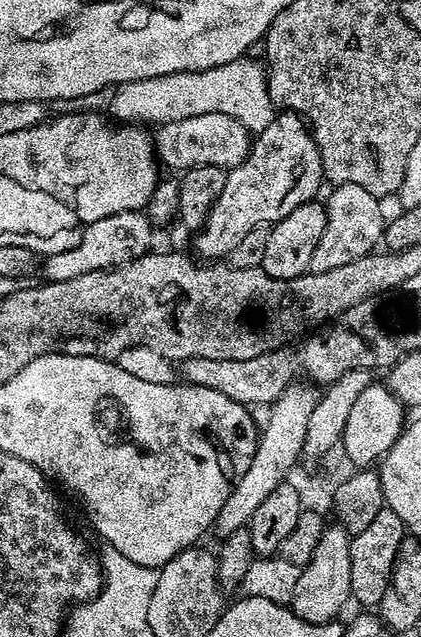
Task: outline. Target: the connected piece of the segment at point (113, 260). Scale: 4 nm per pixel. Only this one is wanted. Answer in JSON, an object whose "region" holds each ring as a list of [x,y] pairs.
{"region":[[[140,210],[119,212],[115,216],[107,216],[103,220],[95,220],[95,224],[85,227],[81,232],[79,244],[75,248],[67,248],[67,252],[48,255],[43,262],[45,282],[59,280],[75,280],[75,276],[87,276],[87,272],[114,270],[116,266],[127,264],[131,260],[139,260],[139,256],[150,253],[155,227]]]}

